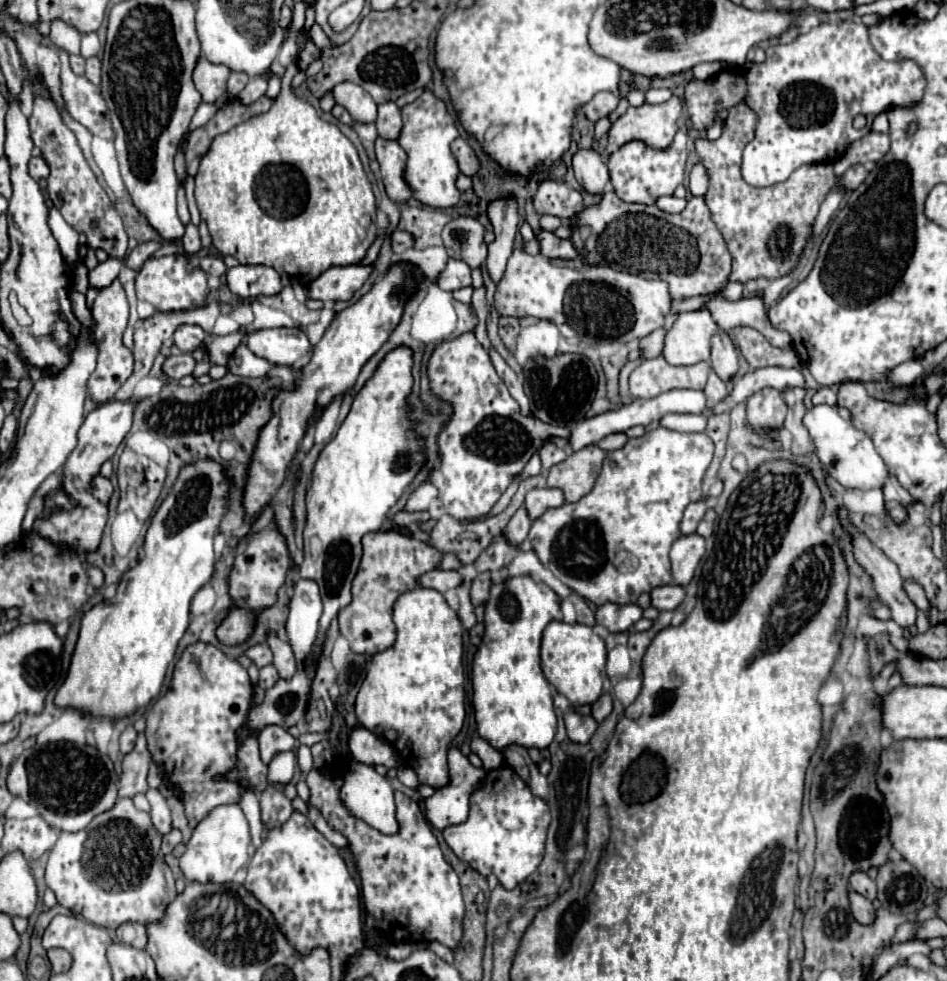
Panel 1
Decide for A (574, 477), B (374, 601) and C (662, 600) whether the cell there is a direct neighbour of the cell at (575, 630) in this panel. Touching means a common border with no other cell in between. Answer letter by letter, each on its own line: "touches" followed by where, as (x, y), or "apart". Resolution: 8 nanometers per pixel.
A: apart
B: apart
C: apart

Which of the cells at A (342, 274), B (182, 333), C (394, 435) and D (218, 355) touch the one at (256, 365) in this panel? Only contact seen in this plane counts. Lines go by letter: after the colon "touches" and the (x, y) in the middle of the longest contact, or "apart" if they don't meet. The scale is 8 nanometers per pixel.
A: apart
B: apart
C: apart
D: touches (233, 352)

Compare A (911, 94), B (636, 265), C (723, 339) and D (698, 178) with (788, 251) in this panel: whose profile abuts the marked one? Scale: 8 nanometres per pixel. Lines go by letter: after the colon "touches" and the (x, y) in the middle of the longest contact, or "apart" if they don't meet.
A: touches (777, 182)
B: touches (721, 235)
C: apart
D: touches (702, 166)

